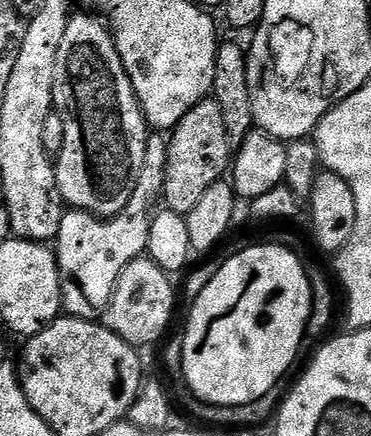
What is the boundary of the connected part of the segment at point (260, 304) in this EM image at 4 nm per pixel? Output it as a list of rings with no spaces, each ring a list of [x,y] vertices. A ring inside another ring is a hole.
[[[255,244],[252,248],[243,248],[236,256],[231,256],[215,273],[211,276],[211,281],[199,292],[199,297],[195,300],[195,305],[191,308],[191,317],[187,320],[187,333],[183,336],[183,366],[181,375],[187,379],[187,384],[191,387],[191,392],[197,399],[203,400],[204,405],[217,408],[232,408],[242,404],[251,404],[255,400],[261,400],[272,395],[271,392],[279,384],[279,379],[291,368],[291,363],[299,356],[299,347],[307,336],[307,323],[311,317],[311,307],[313,306],[313,294],[311,293],[311,279],[307,277],[308,265],[303,264],[303,260],[291,248],[286,248],[283,244]]]

